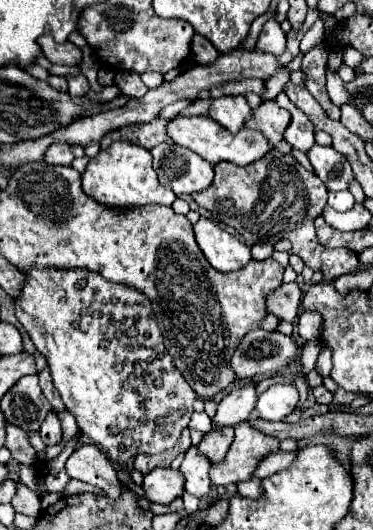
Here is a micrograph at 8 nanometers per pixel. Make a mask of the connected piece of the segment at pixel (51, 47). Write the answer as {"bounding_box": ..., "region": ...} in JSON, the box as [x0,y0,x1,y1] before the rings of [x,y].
{"bounding_box":[38,36,82,66],"region":[[[40,36],[38,40],[42,54],[52,62],[52,64],[66,64],[66,66],[76,66],[82,58],[80,48],[76,48],[72,42],[58,44],[54,42],[52,36]]]}

